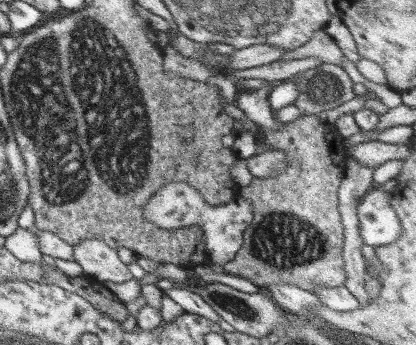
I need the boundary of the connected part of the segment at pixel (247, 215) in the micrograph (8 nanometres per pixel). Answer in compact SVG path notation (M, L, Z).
M169 181L163 185L142 207L144 219L156 224L162 230L199 225L203 231L210 233L206 255L214 264L223 266L233 261L243 244L244 230L253 220L253 205L246 198L237 195L236 199L226 205L209 206L200 192L185 181Z

